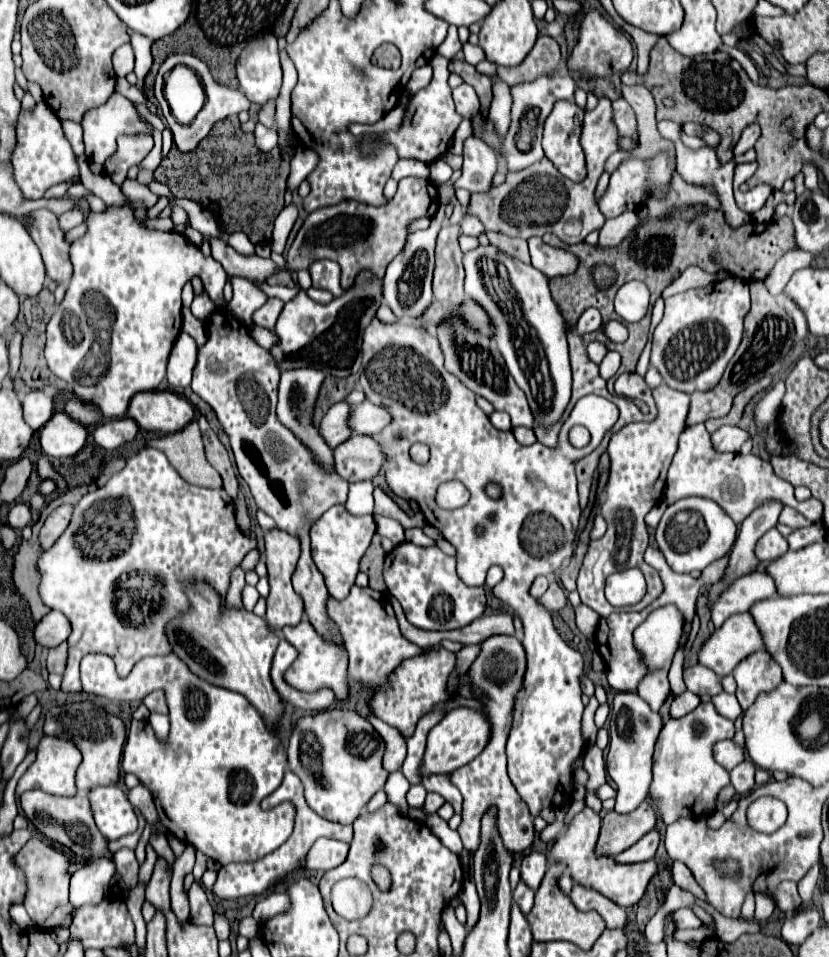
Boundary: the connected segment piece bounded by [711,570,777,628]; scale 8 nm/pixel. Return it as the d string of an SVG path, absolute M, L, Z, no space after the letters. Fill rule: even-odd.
M753 572L749 576L743 576L739 580L735 580L715 602L713 610L711 610L711 620L715 624L715 628L721 628L721 624L739 612L747 612L751 608L751 604L759 602L759 600L767 600L777 596L777 588L775 582L771 580L769 574L765 572Z

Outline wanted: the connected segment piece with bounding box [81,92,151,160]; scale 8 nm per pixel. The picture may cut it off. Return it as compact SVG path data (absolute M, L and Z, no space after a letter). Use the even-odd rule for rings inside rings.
M115 92L105 104L85 112L83 116L83 142L85 142L85 154L89 160L107 160L115 154L115 148L117 148L117 136L133 136L133 134L147 134L151 136L151 128L147 122L141 120L141 114L135 110L133 102L127 100L123 94Z

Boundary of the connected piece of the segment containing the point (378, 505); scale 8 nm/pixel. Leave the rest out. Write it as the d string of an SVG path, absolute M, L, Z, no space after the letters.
M377 488L377 498L375 498L375 514L381 514L381 516L389 516L389 518L395 518L403 524L403 528L411 528L411 518L381 490Z

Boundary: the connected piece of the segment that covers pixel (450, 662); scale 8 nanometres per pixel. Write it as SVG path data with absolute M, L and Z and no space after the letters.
M431 648L421 652L419 656L403 660L391 674L389 674L389 684L375 690L371 694L371 700L367 702L371 714L375 714L379 720L385 724L397 728L403 738L413 736L417 722L435 710L437 704L449 702L449 690L447 690L447 680L451 672L455 670L455 654L445 650L445 648Z

